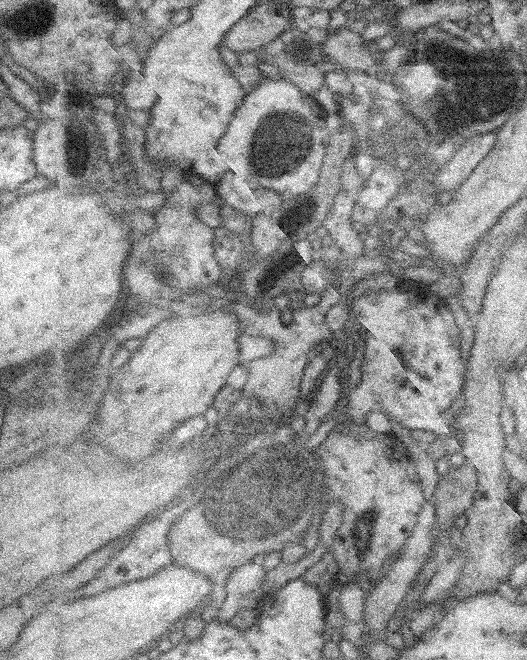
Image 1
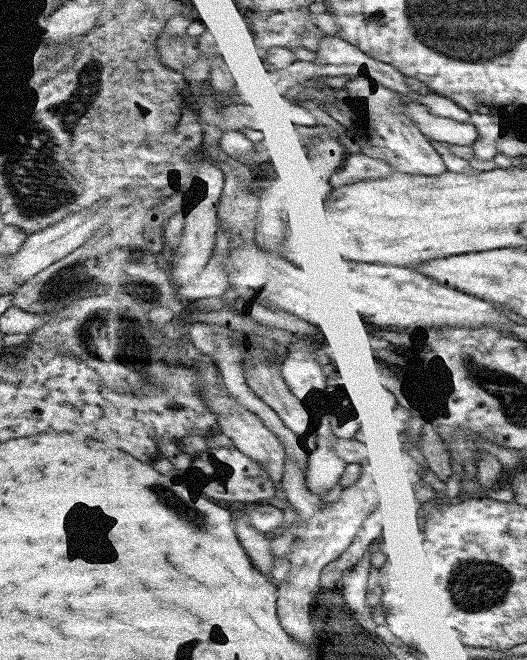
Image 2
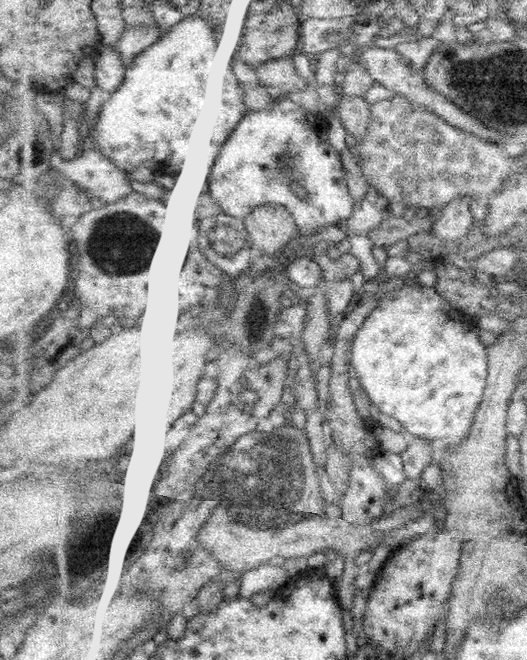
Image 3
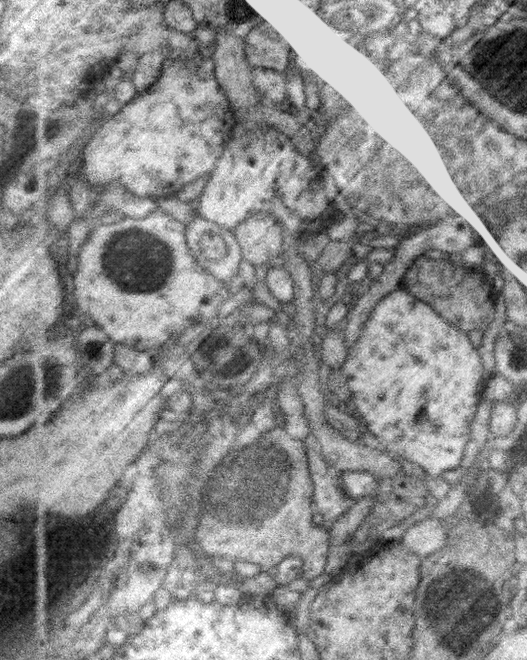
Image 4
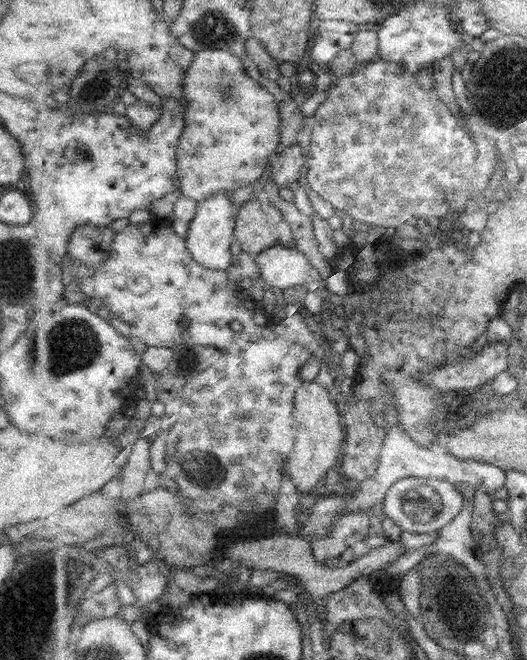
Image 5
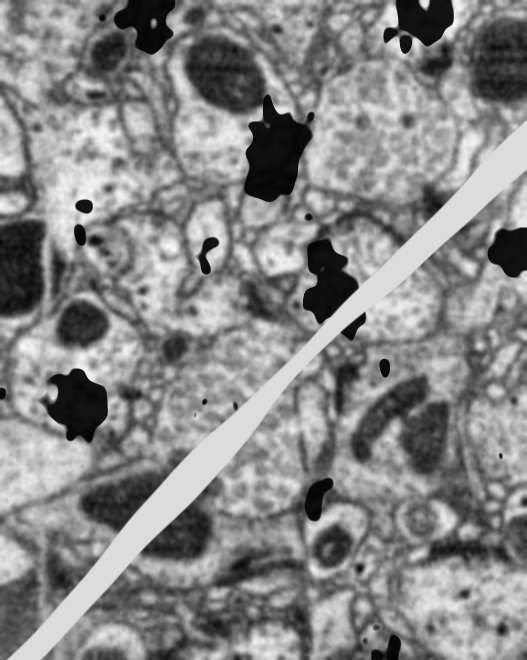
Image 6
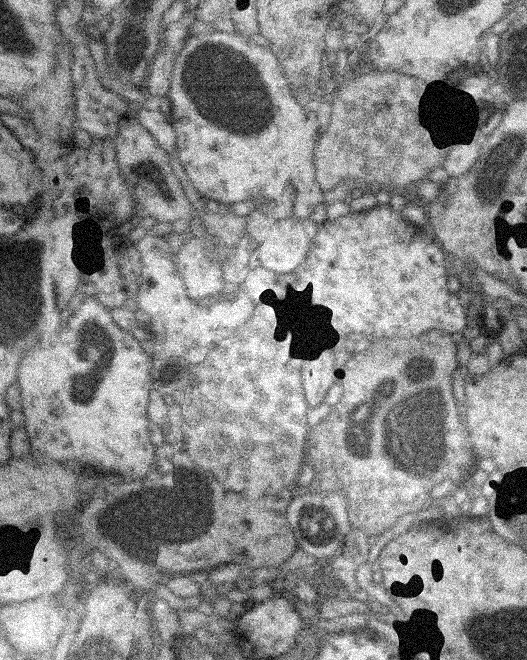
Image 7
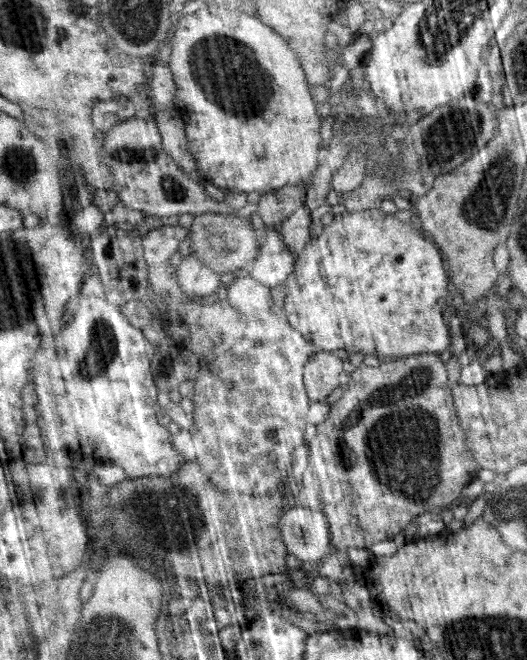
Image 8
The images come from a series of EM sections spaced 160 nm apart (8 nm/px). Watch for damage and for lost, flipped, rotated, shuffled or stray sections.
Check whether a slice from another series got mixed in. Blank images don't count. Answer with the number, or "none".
2

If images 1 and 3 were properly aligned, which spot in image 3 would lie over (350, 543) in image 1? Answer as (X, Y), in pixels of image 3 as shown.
(368, 538)

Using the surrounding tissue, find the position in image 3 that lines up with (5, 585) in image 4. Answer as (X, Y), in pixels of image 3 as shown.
(27, 574)

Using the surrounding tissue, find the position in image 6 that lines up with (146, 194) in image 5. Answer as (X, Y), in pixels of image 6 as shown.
(149, 181)

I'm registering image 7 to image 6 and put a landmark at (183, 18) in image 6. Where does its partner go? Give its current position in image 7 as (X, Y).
(189, 39)

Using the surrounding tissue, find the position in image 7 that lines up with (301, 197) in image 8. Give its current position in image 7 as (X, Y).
(305, 186)

